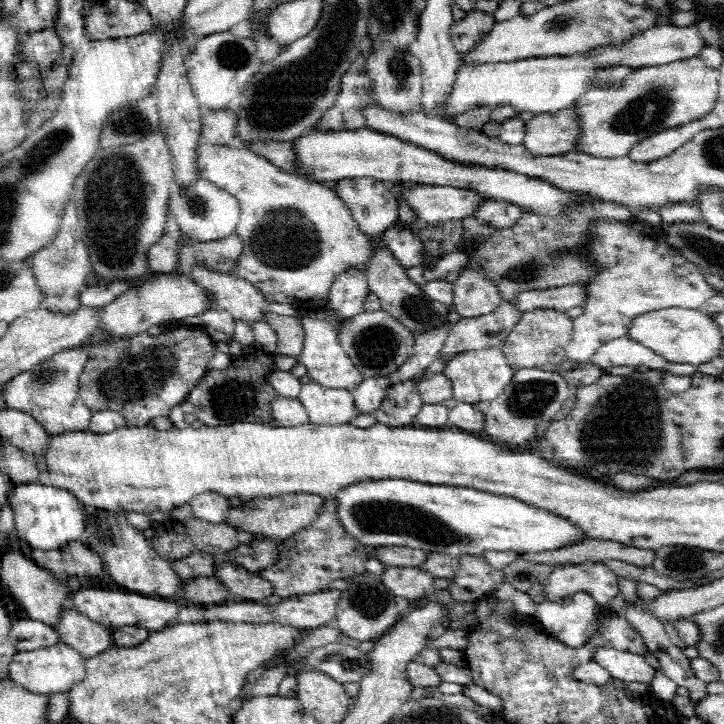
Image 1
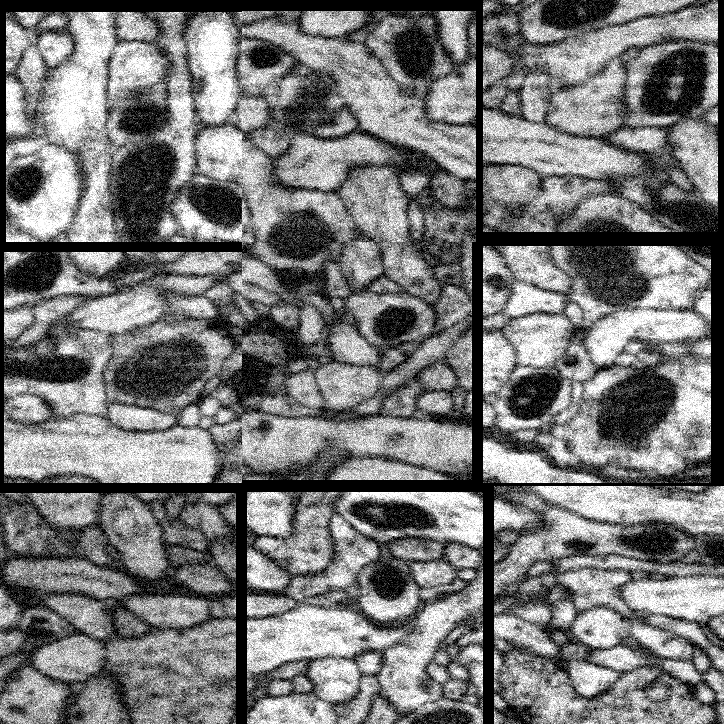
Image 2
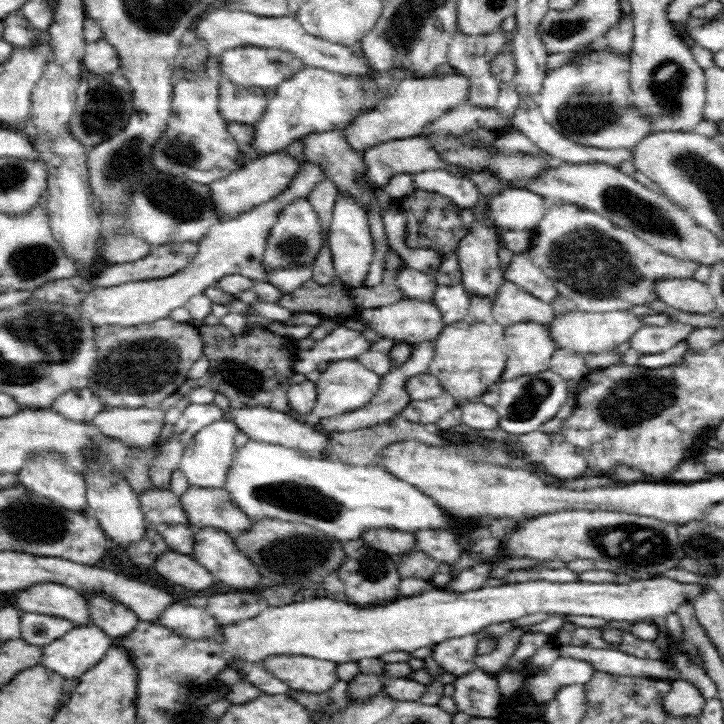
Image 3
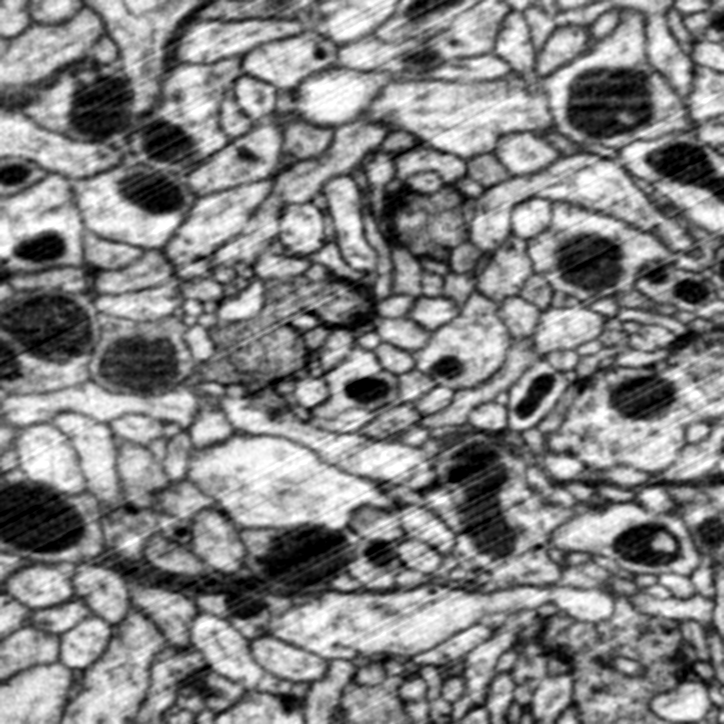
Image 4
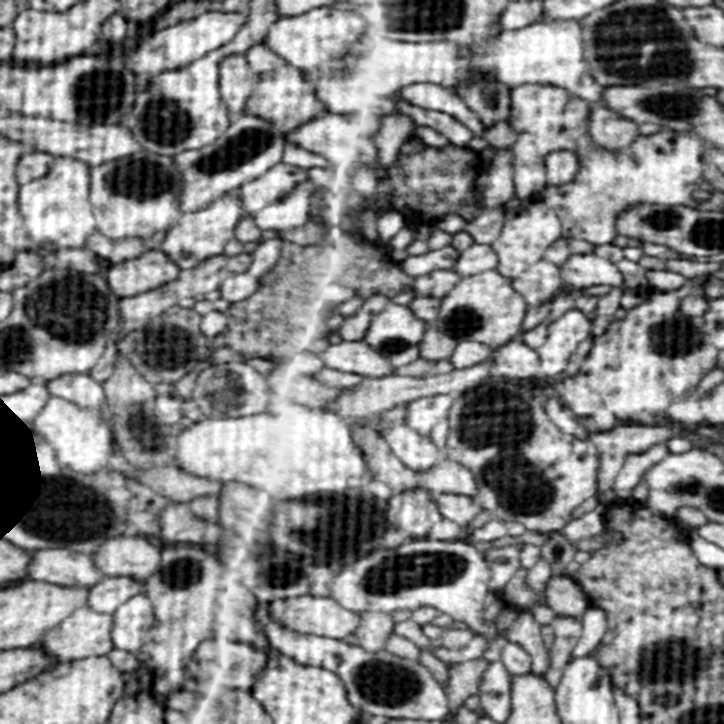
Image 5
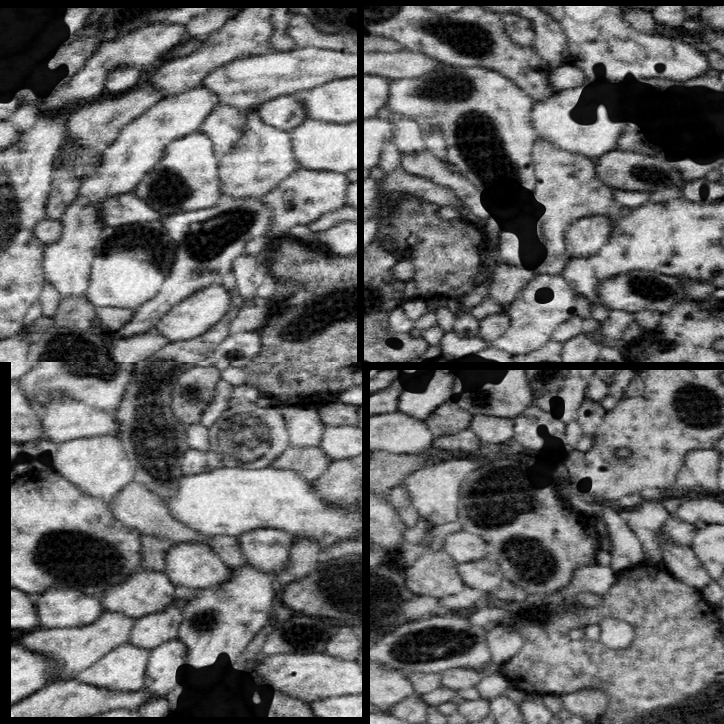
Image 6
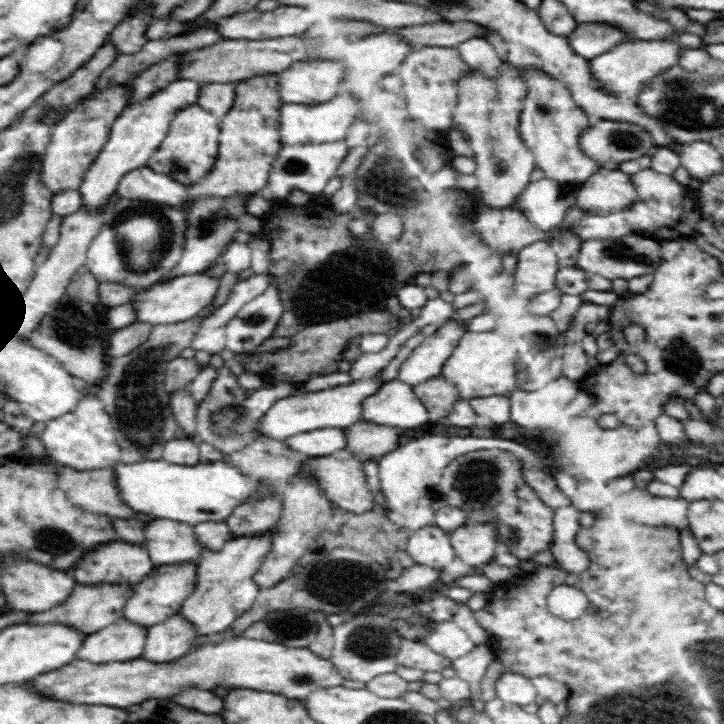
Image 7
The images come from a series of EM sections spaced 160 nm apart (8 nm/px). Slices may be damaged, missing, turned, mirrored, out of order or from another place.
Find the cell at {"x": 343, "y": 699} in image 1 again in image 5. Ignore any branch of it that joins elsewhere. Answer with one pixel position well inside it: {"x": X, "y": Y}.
{"x": 323, "y": 616}

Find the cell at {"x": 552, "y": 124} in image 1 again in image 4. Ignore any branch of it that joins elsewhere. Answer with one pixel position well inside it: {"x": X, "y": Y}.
{"x": 609, "y": 97}

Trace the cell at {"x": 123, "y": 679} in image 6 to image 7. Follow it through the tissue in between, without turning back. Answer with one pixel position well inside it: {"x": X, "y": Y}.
{"x": 124, "y": 641}

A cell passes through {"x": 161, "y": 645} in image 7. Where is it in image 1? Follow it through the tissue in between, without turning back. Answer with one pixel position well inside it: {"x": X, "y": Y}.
{"x": 57, "y": 670}

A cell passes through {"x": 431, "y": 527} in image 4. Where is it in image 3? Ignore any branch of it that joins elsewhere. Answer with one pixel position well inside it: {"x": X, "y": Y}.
{"x": 442, "y": 545}

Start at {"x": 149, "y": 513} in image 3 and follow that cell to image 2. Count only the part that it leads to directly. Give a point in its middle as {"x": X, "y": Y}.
{"x": 203, "y": 517}

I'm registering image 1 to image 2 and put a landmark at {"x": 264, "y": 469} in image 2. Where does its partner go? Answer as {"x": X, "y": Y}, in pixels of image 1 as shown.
{"x": 257, "y": 483}

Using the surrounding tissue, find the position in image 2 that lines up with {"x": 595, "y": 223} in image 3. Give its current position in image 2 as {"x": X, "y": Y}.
{"x": 609, "y": 206}

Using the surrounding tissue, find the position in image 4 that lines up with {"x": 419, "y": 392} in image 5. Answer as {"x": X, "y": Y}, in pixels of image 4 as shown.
{"x": 393, "y": 432}

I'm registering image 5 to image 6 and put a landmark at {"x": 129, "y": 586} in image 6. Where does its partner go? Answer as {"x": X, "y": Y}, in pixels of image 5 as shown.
{"x": 108, "y": 535}

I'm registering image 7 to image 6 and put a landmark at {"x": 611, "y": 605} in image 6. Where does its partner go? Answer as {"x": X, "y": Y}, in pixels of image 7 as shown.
{"x": 595, "y": 588}

